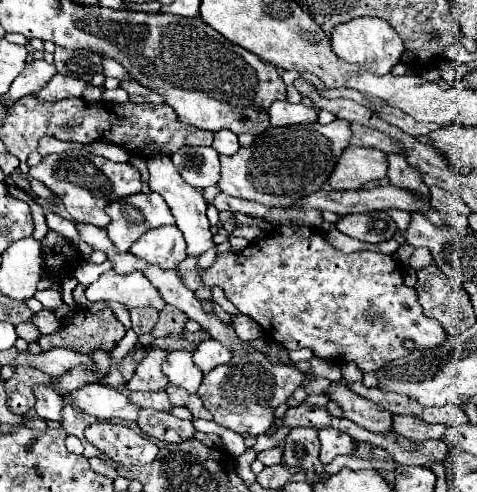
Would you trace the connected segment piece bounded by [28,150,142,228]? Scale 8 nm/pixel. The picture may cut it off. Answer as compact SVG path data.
M68 150L62 154L48 154L42 158L40 164L32 166L28 172L32 178L42 182L46 188L54 192L54 196L66 206L66 212L80 222L106 226L110 218L106 216L104 208L118 198L138 194L142 188L140 172L132 164L114 164L106 158L88 154L84 150Z

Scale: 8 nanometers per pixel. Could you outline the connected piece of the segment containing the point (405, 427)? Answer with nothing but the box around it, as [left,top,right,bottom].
[392,416,444,442]

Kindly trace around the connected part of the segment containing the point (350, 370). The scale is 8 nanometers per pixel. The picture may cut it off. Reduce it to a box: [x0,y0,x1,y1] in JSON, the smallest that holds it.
[340,362,362,382]

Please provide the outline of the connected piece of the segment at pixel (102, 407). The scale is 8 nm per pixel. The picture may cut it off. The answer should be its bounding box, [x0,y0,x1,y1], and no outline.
[70,384,140,420]

